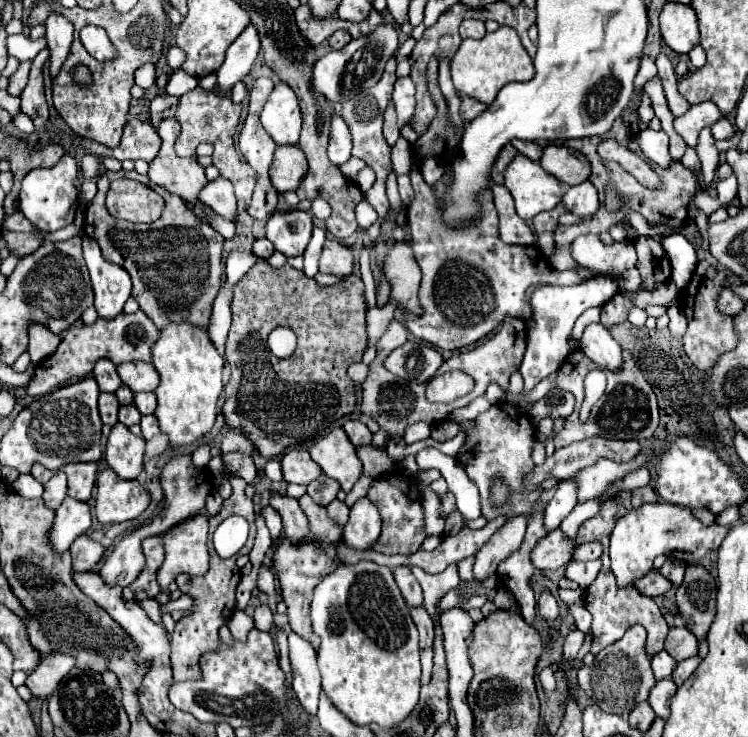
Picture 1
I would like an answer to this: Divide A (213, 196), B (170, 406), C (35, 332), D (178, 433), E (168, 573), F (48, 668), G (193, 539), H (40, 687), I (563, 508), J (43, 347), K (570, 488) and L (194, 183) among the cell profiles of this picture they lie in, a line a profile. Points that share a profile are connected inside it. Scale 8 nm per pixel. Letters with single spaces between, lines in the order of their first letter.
A
B D
C J
E G
F H
I K
L

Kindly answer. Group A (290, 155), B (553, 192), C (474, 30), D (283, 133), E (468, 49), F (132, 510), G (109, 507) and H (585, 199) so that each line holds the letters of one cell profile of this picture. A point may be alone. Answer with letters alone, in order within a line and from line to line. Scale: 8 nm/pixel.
A
B
C
D
E
F G
H

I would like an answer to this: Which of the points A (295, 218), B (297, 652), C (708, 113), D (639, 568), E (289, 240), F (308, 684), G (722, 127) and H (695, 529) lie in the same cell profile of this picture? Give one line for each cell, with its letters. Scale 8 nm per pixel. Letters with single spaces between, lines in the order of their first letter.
A E
B F
C
D H
G

